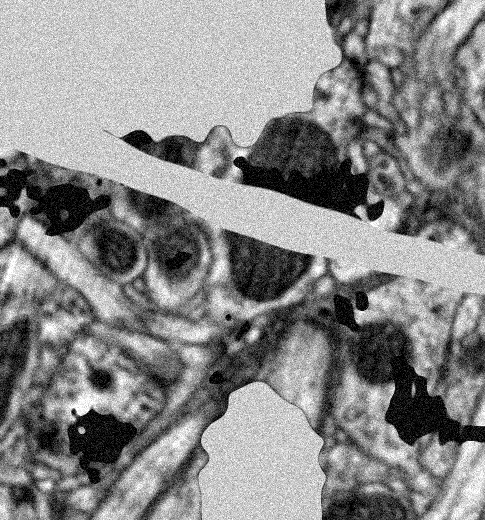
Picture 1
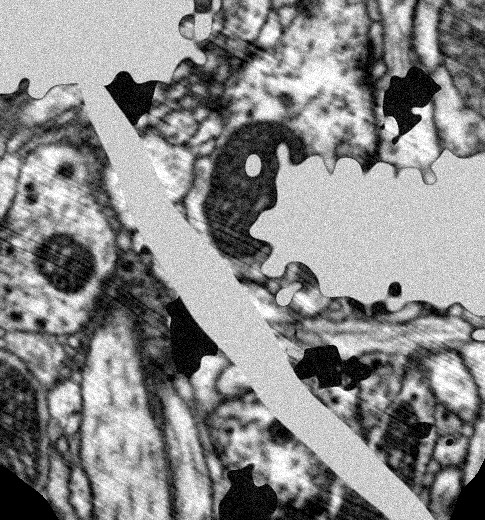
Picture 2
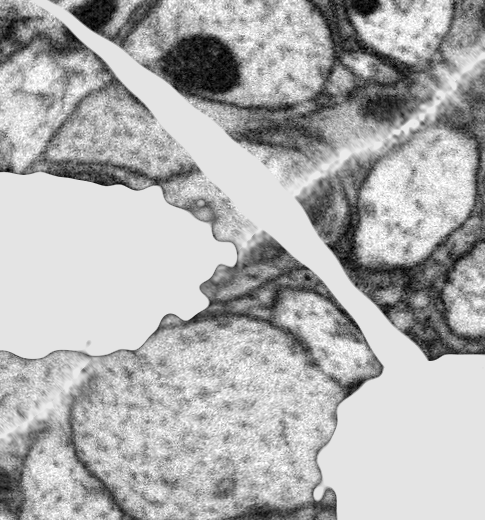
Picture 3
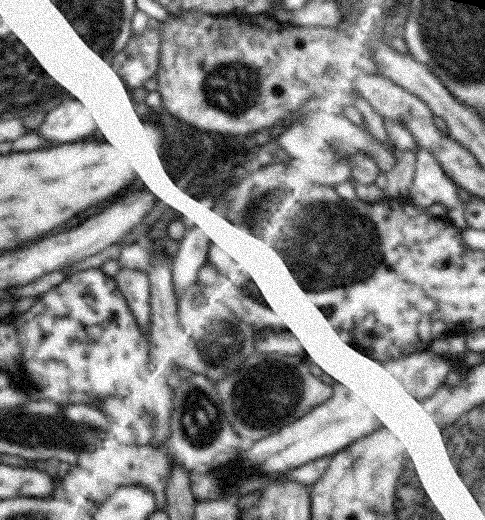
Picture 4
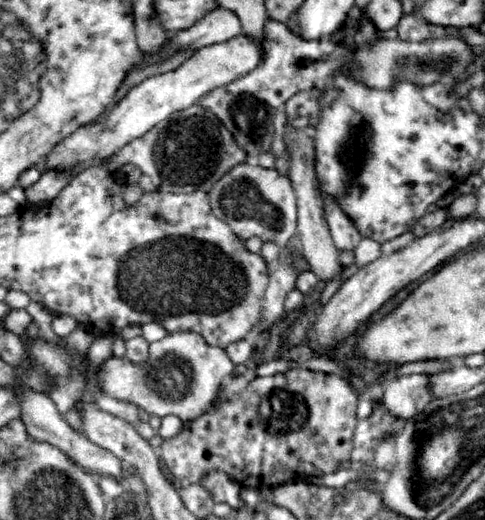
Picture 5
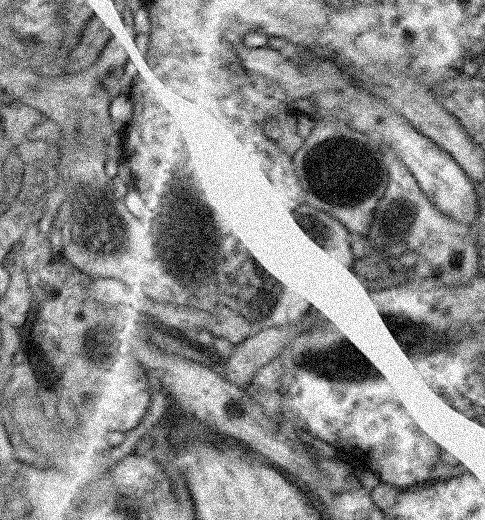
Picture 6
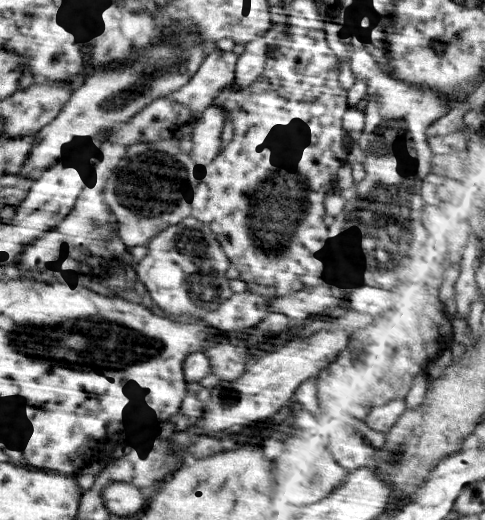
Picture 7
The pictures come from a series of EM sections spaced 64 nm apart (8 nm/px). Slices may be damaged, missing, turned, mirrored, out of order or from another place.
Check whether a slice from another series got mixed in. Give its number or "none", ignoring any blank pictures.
3

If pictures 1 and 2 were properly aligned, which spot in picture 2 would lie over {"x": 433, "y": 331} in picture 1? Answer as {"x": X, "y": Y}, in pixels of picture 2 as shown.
{"x": 26, "y": 215}

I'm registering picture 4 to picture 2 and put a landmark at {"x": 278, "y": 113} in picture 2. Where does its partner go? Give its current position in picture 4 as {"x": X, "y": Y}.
{"x": 393, "y": 255}

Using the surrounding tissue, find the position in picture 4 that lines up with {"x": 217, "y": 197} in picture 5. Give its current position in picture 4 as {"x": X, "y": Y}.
{"x": 243, "y": 345}

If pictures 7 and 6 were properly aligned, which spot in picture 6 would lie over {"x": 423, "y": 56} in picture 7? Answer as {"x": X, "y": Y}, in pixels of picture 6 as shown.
{"x": 45, "y": 51}

